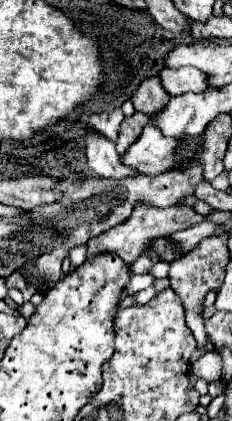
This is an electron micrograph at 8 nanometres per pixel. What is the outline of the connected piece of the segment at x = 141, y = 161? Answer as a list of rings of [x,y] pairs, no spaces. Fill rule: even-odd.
[[[149,122],[143,128],[141,138],[125,154],[121,154],[121,162],[135,168],[137,172],[155,176],[173,168],[177,170],[191,166],[195,154],[197,148],[189,148],[187,140],[163,136],[163,132],[159,132],[159,128]]]

